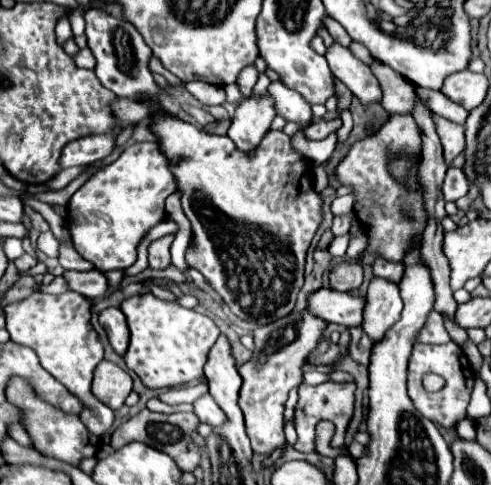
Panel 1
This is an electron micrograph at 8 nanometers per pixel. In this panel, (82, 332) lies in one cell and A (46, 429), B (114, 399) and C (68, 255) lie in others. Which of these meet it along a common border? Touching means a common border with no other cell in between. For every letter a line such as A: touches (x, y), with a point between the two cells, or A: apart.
A: touches (84, 424)
B: touches (94, 394)
C: apart

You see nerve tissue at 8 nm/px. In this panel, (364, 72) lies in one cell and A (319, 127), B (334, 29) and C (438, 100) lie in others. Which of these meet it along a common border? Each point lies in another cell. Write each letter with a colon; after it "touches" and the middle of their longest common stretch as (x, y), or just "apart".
A: apart
B: touches (341, 44)
C: apart

